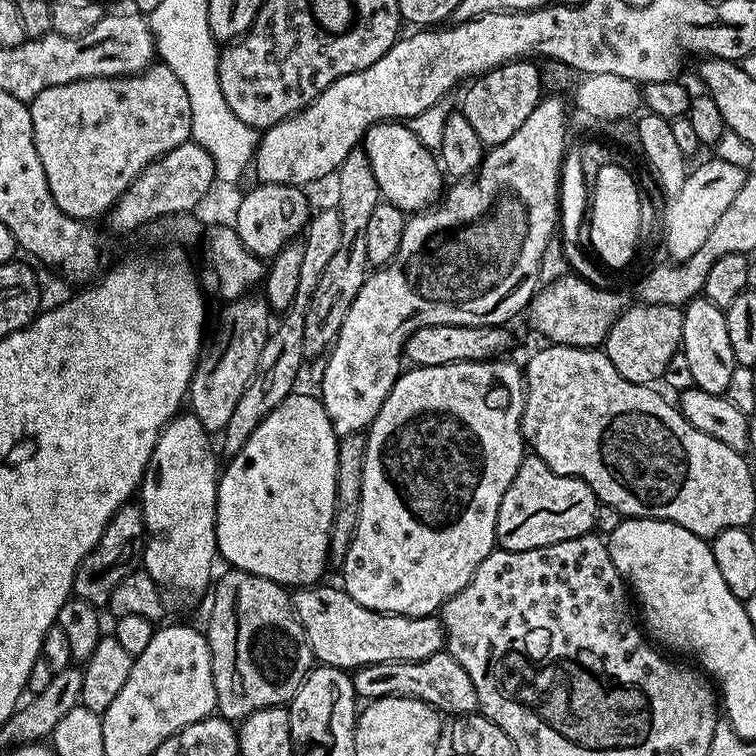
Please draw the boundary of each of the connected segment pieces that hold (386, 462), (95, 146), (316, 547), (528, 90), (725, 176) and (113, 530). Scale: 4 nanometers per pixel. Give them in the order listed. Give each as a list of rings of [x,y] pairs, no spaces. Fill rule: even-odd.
[[[508,359],[467,360],[425,368],[412,366],[401,371],[400,377],[394,382],[386,402],[382,402],[382,410],[378,410],[374,422],[366,429],[368,445],[362,466],[358,526],[354,530],[350,550],[346,550],[346,558],[342,565],[342,571],[344,571],[342,587],[350,594],[350,598],[354,598],[354,602],[358,602],[358,606],[403,616],[431,616],[439,613],[451,596],[458,594],[468,585],[470,578],[474,578],[480,563],[497,547],[498,506],[502,506],[502,494],[506,494],[506,486],[514,482],[514,474],[518,474],[518,466],[524,461],[526,455],[524,431],[520,429],[524,413],[526,381],[521,365],[518,366]]]
[[[159,62],[149,64],[147,68],[136,72],[133,76],[103,76],[102,78],[66,82],[62,86],[50,86],[30,101],[28,109],[34,126],[34,146],[38,150],[38,158],[42,158],[42,170],[46,170],[46,182],[50,186],[50,194],[54,194],[54,202],[58,202],[58,206],[66,214],[85,222],[95,221],[95,216],[103,217],[108,209],[116,205],[121,194],[138,178],[141,170],[150,166],[150,162],[154,162],[162,154],[177,148],[179,144],[189,143],[192,134],[190,98],[186,98],[186,89],[182,87],[182,82],[178,82],[178,74],[174,74],[174,70],[170,70]]]
[[[288,396],[266,417],[250,434],[246,446],[238,450],[236,456],[227,461],[228,469],[221,471],[216,486],[216,551],[219,559],[225,560],[225,565],[241,568],[250,574],[258,574],[262,578],[270,578],[276,584],[285,586],[312,586],[324,572],[324,567],[329,567],[328,543],[330,542],[330,530],[334,522],[334,498],[336,497],[336,471],[338,470],[338,437],[330,418],[324,409],[323,400],[312,396]]]
[[[524,58],[513,60],[507,64],[500,64],[496,68],[491,68],[489,72],[475,77],[475,79],[467,85],[467,88],[469,88],[468,93],[464,96],[462,111],[466,120],[470,122],[470,126],[474,126],[474,131],[477,132],[478,138],[485,146],[493,146],[506,142],[506,140],[522,126],[522,122],[529,117],[530,112],[534,110],[536,104],[539,103],[542,97],[542,91],[540,91],[542,72],[539,72],[532,64],[535,63],[529,62]]]
[[[712,158],[689,171],[688,177],[682,182],[682,190],[674,194],[668,201],[668,209],[664,212],[664,248],[673,261],[679,262],[690,258],[690,254],[698,254],[702,242],[710,238],[710,230],[722,213],[730,206],[730,201],[742,190],[746,172],[743,167]]]
[[[129,502],[122,505],[110,518],[106,530],[102,530],[102,538],[82,558],[78,570],[74,574],[72,583],[72,596],[77,600],[90,602],[98,610],[107,605],[110,594],[126,574],[137,571],[141,567],[144,554],[144,541],[146,533],[144,530],[144,515],[140,513],[140,505],[136,502]]]

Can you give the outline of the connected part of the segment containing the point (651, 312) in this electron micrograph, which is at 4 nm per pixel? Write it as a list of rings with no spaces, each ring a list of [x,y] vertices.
[[[645,304],[625,307],[605,338],[602,351],[614,362],[614,370],[635,384],[655,385],[663,377],[666,362],[681,351],[683,311],[674,304]]]

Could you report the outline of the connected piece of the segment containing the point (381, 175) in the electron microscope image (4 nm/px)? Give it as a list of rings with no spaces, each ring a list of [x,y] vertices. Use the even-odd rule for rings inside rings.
[[[381,122],[373,124],[365,133],[362,147],[368,155],[374,178],[380,187],[381,197],[405,214],[423,212],[425,208],[437,203],[445,191],[445,173],[434,155],[412,133],[411,127],[404,122]]]

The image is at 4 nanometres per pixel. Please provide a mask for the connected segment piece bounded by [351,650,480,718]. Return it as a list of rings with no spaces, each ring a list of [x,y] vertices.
[[[446,650],[438,651],[422,662],[371,664],[365,668],[355,669],[351,673],[351,678],[357,697],[365,701],[377,700],[383,696],[409,696],[426,702],[448,718],[465,716],[480,707],[474,682],[470,682],[470,674],[466,674],[466,670],[462,670],[462,666]]]

